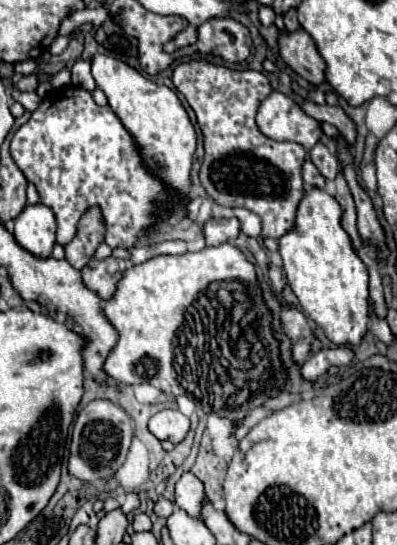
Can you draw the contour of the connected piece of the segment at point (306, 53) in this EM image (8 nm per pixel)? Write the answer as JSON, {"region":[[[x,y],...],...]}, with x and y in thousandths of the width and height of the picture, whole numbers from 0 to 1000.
{"region":[[[751,53],[736,64],[705,57],[700,79],[705,79],[705,105],[756,141],[766,141],[786,156],[806,156],[821,149],[821,116],[806,105],[791,72],[766,53]]]}

